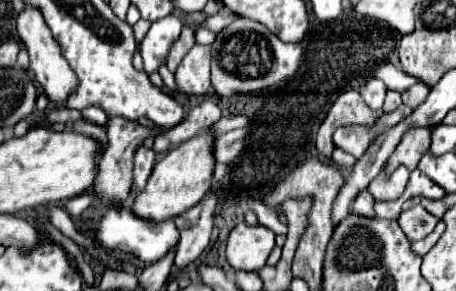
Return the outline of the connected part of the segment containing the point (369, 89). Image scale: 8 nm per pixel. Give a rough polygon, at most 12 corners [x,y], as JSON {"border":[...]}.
{"border":[[377,78],[361,84],[361,96],[371,110],[383,106],[385,84]]}

